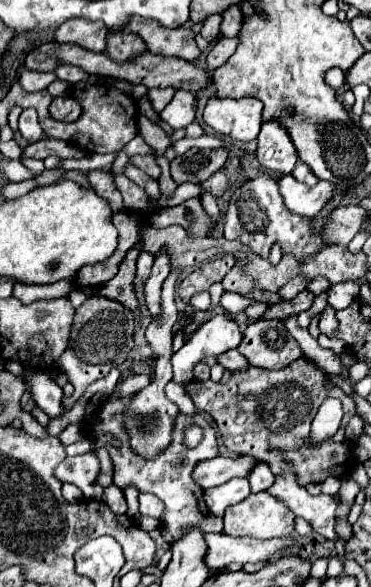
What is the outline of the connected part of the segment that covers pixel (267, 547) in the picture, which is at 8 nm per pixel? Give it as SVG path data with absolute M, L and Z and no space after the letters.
M225 532L205 534L205 540L209 546L205 560L213 570L217 570L225 564L231 564L231 562L239 562L239 564L269 562L275 558L275 554L281 554L287 548L297 544L297 540L291 536L259 540L259 538L251 538L251 536L231 538Z

